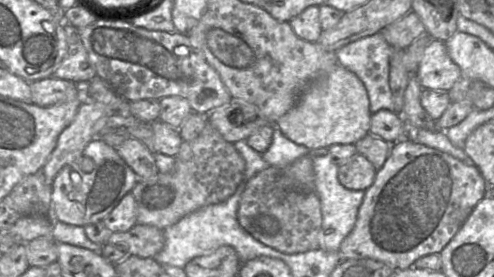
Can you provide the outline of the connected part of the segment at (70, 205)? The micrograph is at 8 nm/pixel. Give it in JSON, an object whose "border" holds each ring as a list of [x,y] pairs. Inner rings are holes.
{"border":[[[94,138],[82,153],[66,164],[54,178],[51,216],[63,223],[83,227],[103,221],[121,199],[131,192],[137,181],[137,175],[120,157],[116,148],[101,138]],[[72,172],[80,177],[78,184],[72,184]]]}

